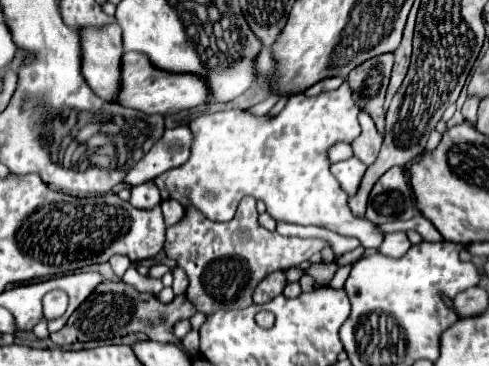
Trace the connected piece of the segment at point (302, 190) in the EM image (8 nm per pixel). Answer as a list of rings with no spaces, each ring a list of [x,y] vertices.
[[[348,82],[338,90],[322,92],[314,98],[304,94],[290,96],[284,110],[272,120],[252,116],[244,110],[226,110],[202,114],[188,122],[192,130],[190,158],[168,172],[154,178],[162,198],[174,198],[182,206],[194,204],[204,216],[216,222],[228,222],[244,196],[266,202],[268,212],[276,220],[294,224],[314,224],[356,236],[364,248],[380,248],[384,232],[368,218],[350,214],[348,196],[338,180],[330,174],[328,148],[336,142],[352,142],[358,132],[358,112]]]

